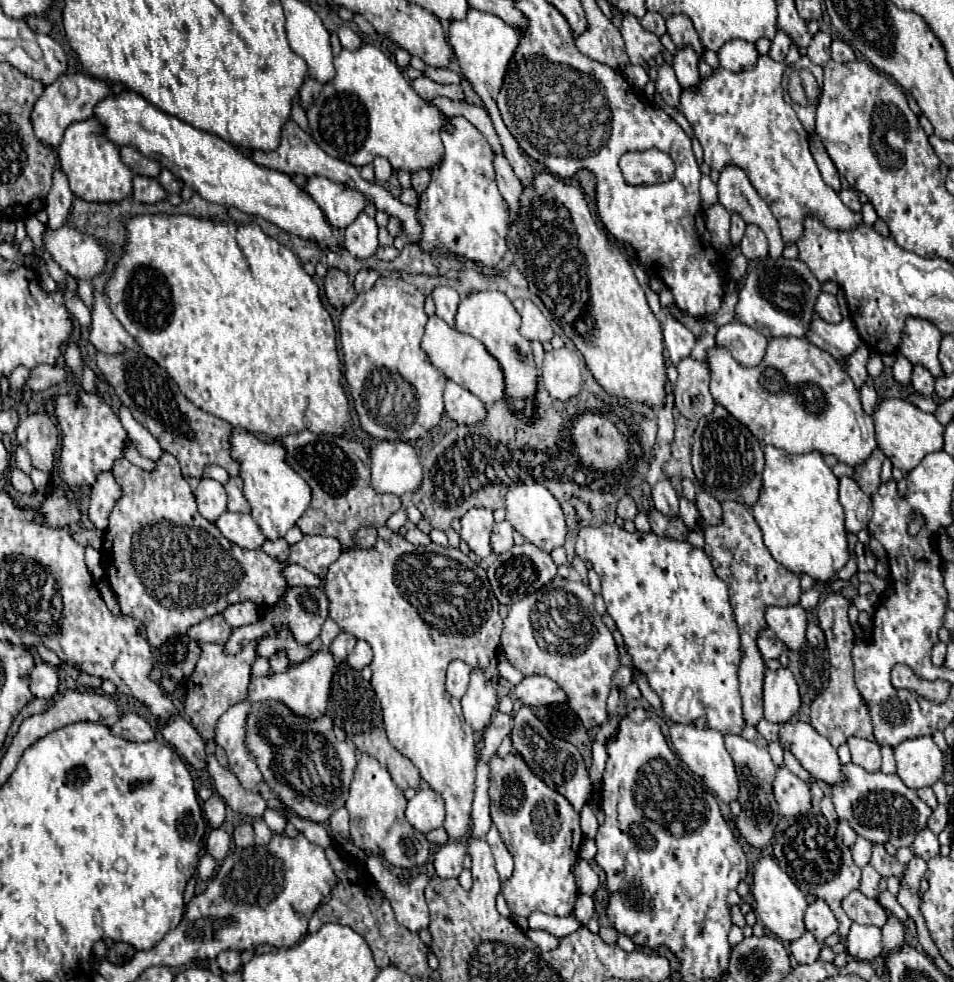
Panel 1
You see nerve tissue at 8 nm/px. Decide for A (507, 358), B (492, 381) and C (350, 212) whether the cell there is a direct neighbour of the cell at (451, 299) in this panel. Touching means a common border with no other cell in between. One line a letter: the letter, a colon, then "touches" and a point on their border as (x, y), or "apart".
A: touches (454, 318)
B: touches (444, 321)
C: apart

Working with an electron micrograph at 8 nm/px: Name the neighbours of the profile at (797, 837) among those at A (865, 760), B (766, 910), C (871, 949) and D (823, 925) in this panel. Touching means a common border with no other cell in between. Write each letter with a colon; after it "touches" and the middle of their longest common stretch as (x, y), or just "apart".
A: apart
B: touches (789, 877)
C: touches (849, 930)
D: touches (830, 909)

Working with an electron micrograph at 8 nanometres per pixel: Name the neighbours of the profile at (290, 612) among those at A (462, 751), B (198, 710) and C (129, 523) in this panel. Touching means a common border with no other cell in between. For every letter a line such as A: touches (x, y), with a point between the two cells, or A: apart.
A: touches (327, 600)
B: touches (240, 650)
C: touches (278, 600)

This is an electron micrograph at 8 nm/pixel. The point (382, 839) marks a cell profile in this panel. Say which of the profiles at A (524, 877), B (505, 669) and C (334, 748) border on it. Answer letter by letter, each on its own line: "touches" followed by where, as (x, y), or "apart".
A: apart
B: apart
C: touches (351, 779)

